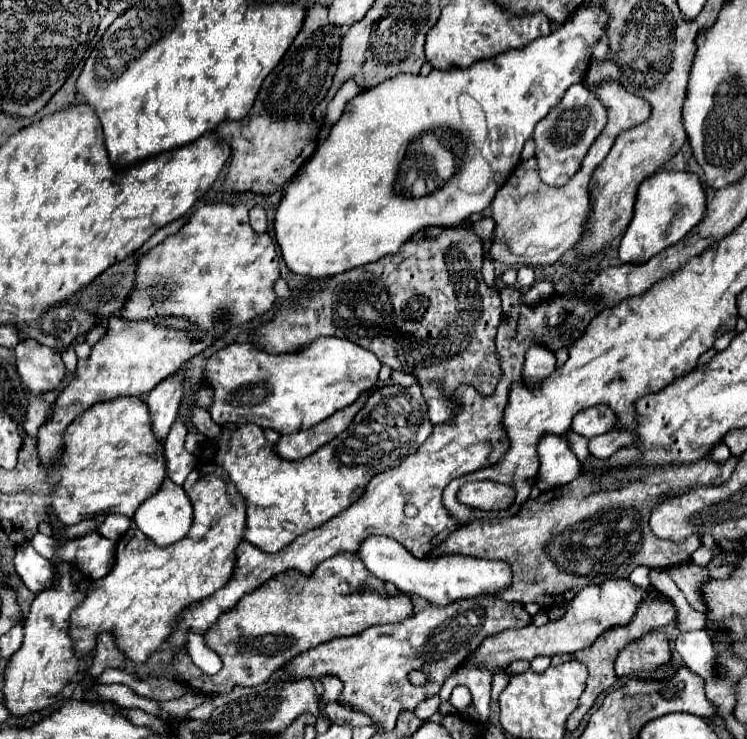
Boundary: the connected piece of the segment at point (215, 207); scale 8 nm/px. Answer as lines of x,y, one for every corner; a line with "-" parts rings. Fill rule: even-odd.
212,203
196,209
186,225
166,237
160,245
144,253
136,263
136,289
124,305
120,319
140,321
140,317
184,317
194,327
220,335
240,327
252,319
262,317
276,307
274,281
278,279
278,251
268,233
256,233
248,223
248,209
244,205

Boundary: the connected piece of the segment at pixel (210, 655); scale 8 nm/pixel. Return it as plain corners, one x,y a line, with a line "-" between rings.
188,631
188,655
198,669
206,675
214,675
222,669
222,659
204,645
202,635

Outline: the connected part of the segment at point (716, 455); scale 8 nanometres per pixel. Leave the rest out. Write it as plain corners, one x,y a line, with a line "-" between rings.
720,442
712,449
709,456
718,463
724,463
731,456
731,452
724,442

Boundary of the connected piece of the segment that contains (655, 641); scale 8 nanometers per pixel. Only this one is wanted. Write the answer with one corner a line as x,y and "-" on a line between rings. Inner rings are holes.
656,629
626,645
616,657
616,675
632,675
634,671
652,671
662,663
670,661
670,645
666,635

